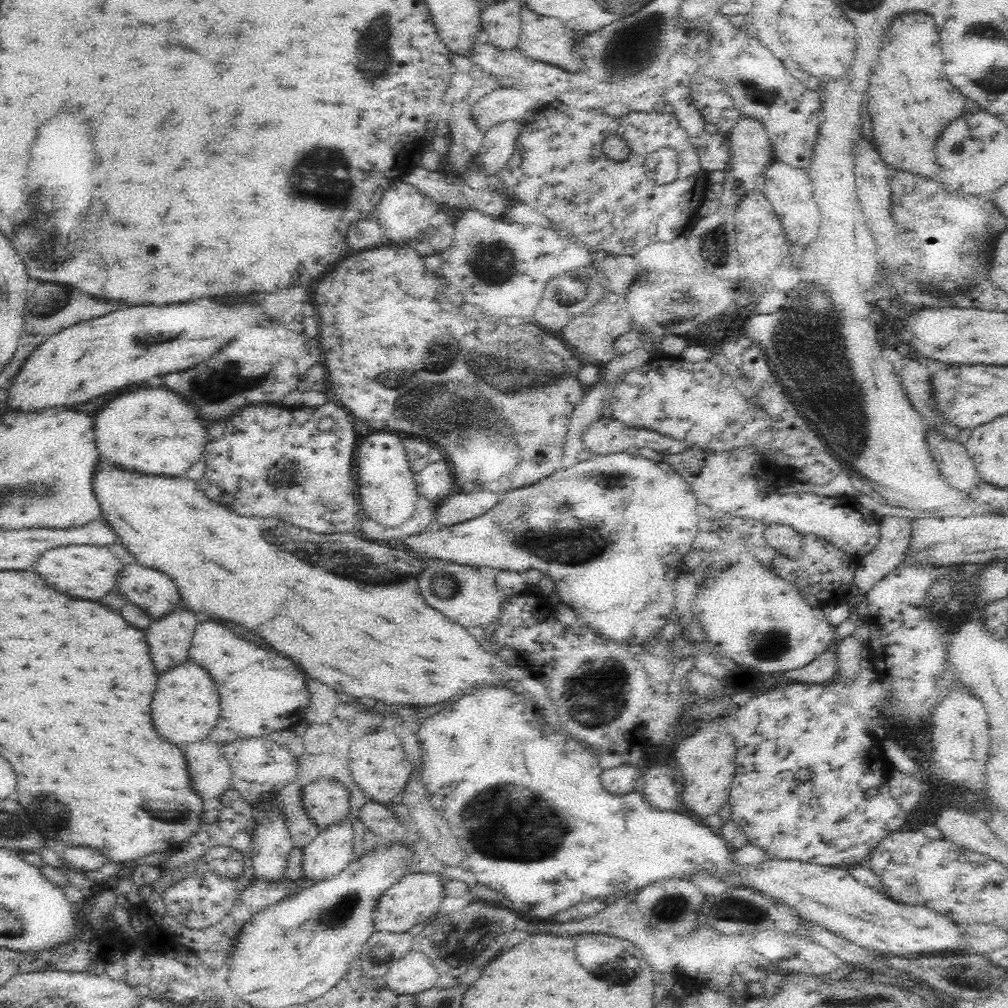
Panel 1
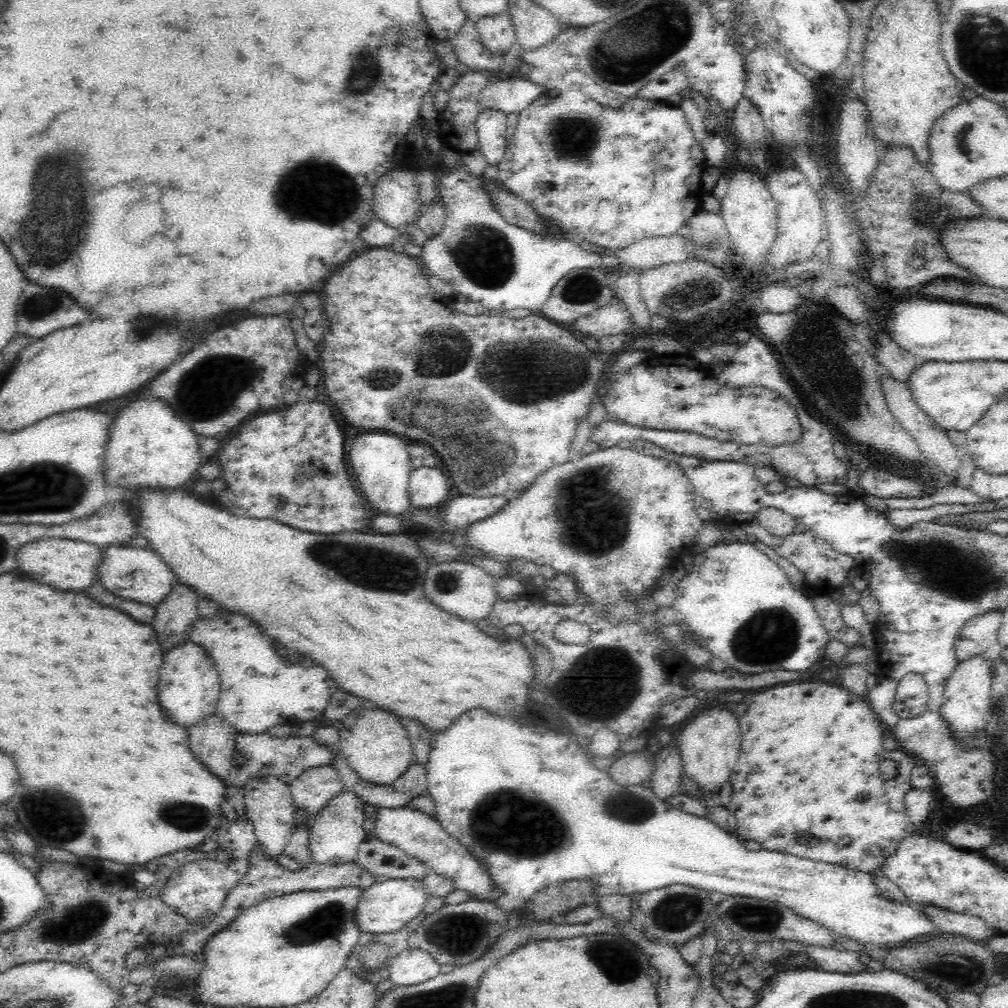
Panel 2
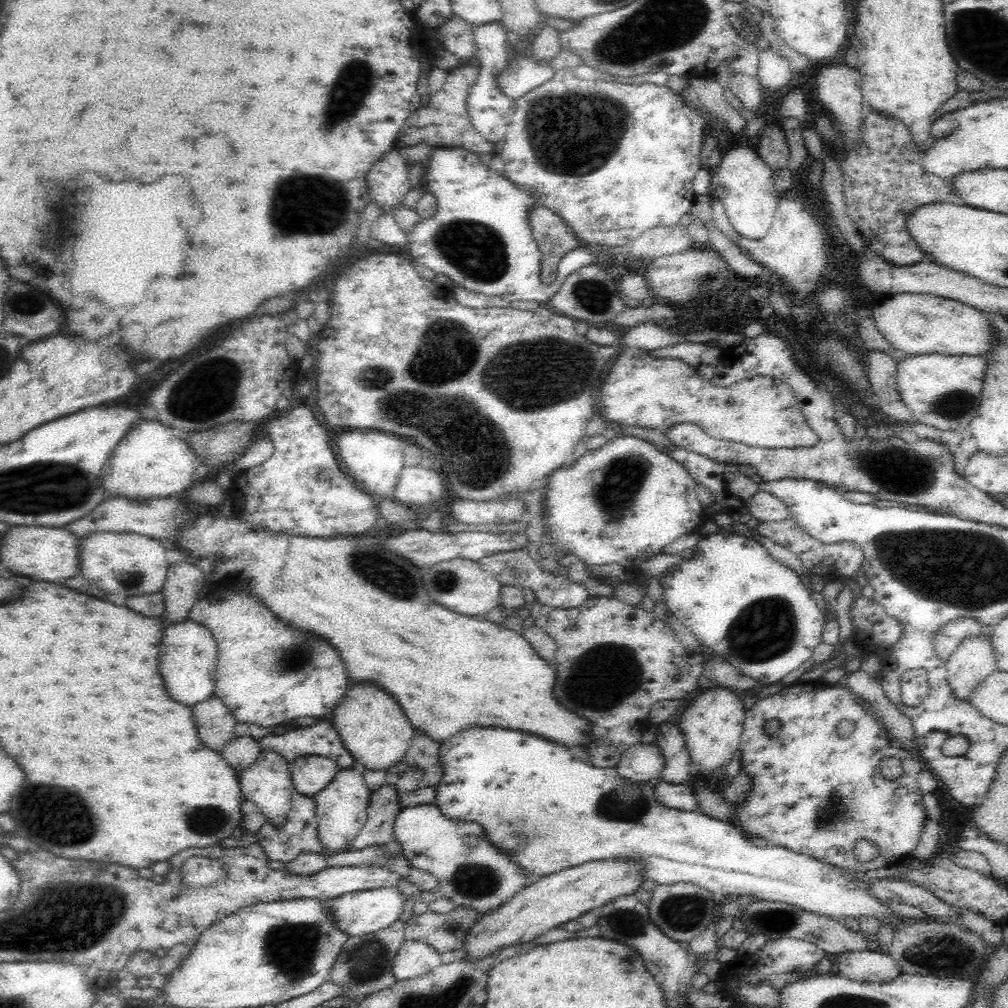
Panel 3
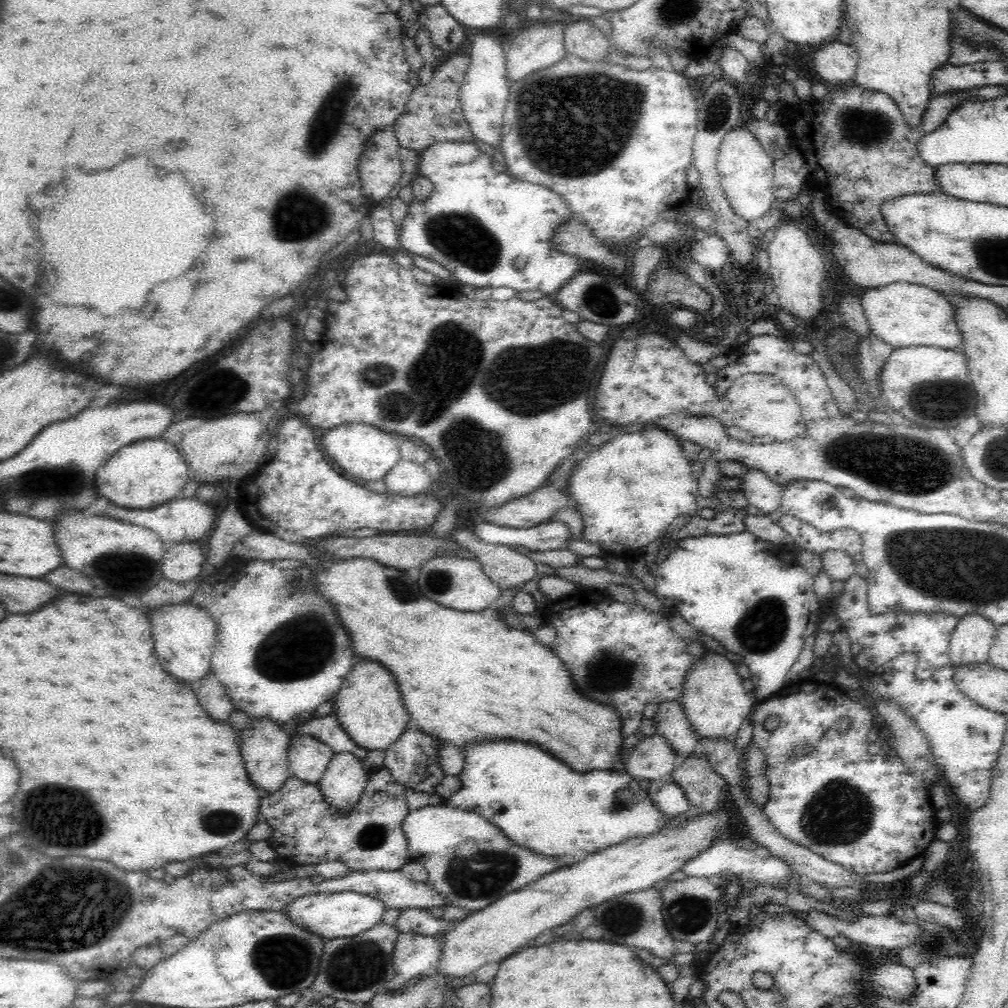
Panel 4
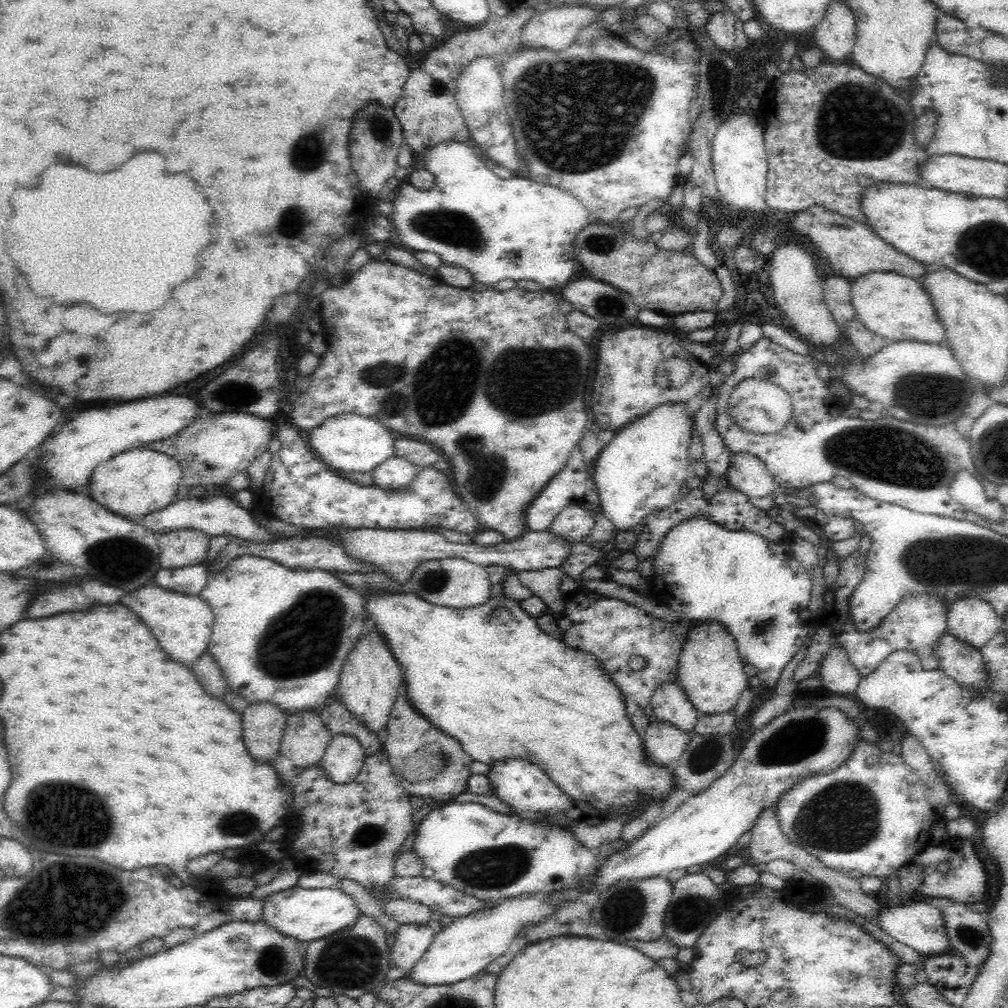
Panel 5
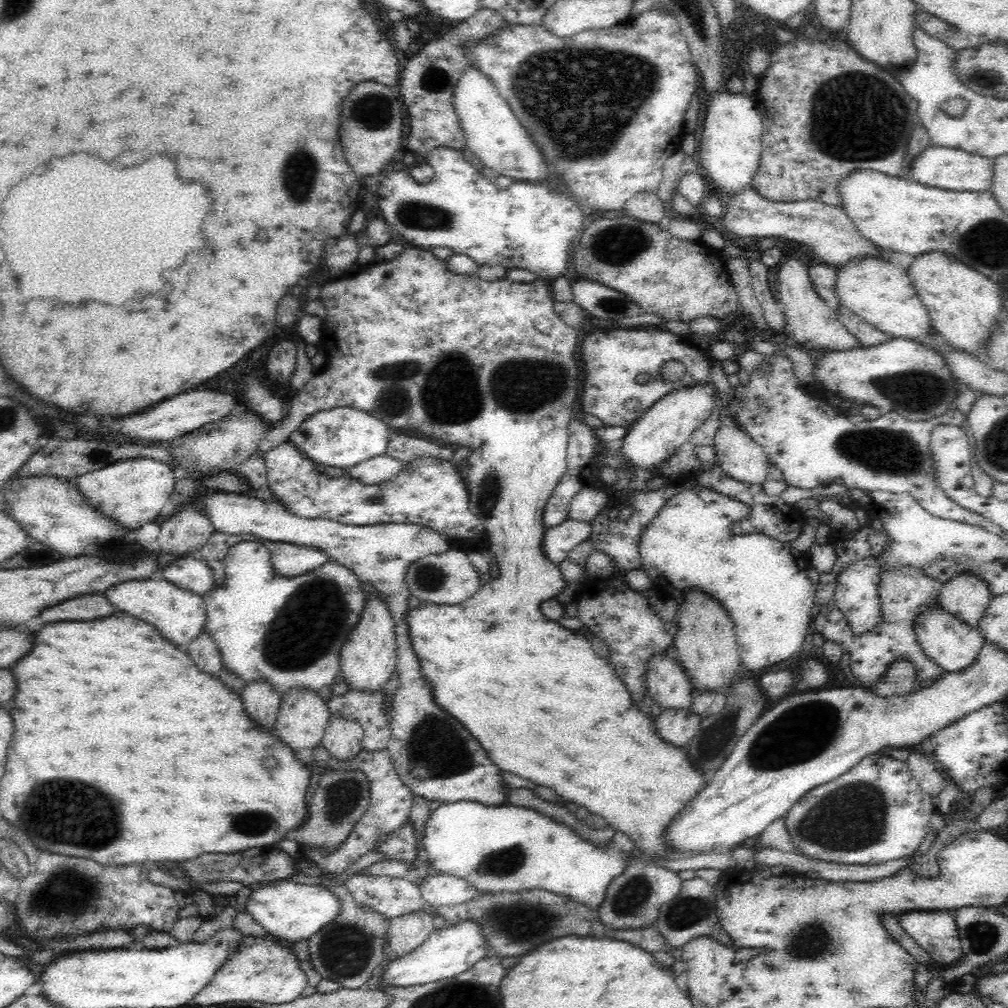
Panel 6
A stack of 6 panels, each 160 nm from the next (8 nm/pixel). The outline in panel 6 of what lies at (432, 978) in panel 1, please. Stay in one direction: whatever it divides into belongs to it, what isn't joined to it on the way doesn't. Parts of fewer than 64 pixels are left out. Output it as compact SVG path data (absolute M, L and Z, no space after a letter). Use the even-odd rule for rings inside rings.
M424 911L391 918L386 934L387 952L398 958L410 954L436 930L432 924L432 916Z

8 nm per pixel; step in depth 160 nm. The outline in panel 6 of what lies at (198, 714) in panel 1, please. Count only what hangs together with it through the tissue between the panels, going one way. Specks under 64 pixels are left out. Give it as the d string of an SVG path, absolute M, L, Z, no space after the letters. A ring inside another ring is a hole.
M166 579L130 580L116 584L106 590L106 598L110 604L118 606L122 612L128 612L130 616L136 616L147 624L154 626L158 634L174 644L190 644L200 634L204 633L207 622L207 611L202 597L194 592L183 590L166 581Z

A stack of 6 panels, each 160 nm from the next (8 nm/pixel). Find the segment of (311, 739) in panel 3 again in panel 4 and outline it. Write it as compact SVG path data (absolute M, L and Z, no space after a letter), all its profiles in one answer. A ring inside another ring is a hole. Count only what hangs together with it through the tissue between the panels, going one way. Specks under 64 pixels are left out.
M333 712L323 717L313 717L309 721L298 724L288 735L290 740L294 735L308 735L324 742L332 749L333 754L350 753L363 760L367 754L366 749L356 745L348 734L340 727L338 717Z

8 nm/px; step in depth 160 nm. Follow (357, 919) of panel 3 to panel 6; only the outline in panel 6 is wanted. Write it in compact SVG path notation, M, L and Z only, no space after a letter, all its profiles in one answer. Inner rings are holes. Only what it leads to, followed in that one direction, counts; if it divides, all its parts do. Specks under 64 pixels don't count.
M274 881L254 889L245 903L245 910L273 936L296 943L310 938L340 914L340 901L328 889L317 885Z

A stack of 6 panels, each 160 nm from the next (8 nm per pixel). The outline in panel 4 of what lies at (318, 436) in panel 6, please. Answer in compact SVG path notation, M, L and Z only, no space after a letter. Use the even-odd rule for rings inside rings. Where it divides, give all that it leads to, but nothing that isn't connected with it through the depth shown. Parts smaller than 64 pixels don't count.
M362 423L343 424L328 429L320 444L342 472L346 472L350 478L352 476L353 480L360 478L360 482L383 480L401 459L398 440L394 434Z

